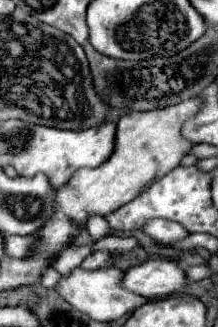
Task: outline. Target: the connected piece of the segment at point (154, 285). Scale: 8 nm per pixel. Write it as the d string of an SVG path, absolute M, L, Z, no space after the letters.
M153 258L125 270L123 286L145 298L165 298L189 284L185 268L173 258Z

